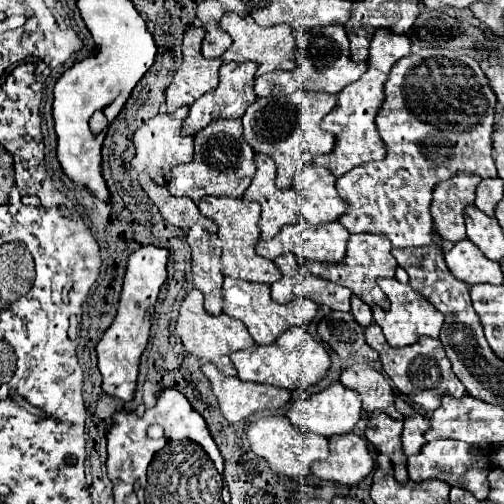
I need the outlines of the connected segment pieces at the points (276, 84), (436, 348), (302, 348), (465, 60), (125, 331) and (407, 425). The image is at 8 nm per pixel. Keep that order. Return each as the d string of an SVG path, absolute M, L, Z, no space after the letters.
M330 25L312 29L308 35L296 35L296 69L294 71L274 71L256 79L254 93L258 97L272 95L290 95L298 89L324 91L324 93L340 93L348 83L354 83L366 73L364 63L354 63L348 53L348 37L344 27Z
M372 323L366 331L366 343L380 355L382 361L382 369L384 373L394 381L396 389L404 395L410 395L414 403L418 403L420 407L424 407L426 411L434 411L440 403L440 399L444 395L452 395L452 383L456 385L456 397L464 395L464 387L462 383L456 379L456 375L452 373L450 361L444 353L444 347L438 339L420 339L418 343L414 343L412 347L402 347L402 349L392 349L386 347L386 339L382 339L382 331L376 323Z
M290 327L272 345L256 345L252 351L236 351L232 363L238 369L238 377L248 383L268 383L282 389L308 389L310 385L322 381L330 367L330 357L322 343L314 341L302 327Z
M424 49L426 55L402 57L390 71L384 85L384 103L376 115L376 127L386 143L388 155L382 161L354 167L336 181L338 193L350 203L350 213L340 223L350 233L376 233L390 239L392 247L424 247L432 243L430 199L434 183L448 179L458 171L470 171L480 177L496 177L490 155L490 135L494 133L496 95L488 85L482 67L464 51Z
M142 245L134 253L130 253L128 263L126 263L124 283L122 283L118 313L112 325L106 329L106 333L96 345L98 369L102 373L102 389L124 401L130 401L134 397L136 379L138 379L138 363L148 343L154 303L156 303L160 285L166 281L166 261L168 261L168 251L154 245Z
M396 399L396 409L404 415L402 449L404 449L404 453L406 453L408 457L410 457L410 455L416 455L416 453L426 445L424 431L430 429L430 421L428 421L428 417L420 415L412 405L408 405L408 403L402 401L402 399Z

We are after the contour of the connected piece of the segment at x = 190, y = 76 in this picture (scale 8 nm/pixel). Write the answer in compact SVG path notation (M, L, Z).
M190 27L184 35L182 43L184 61L166 91L168 113L176 111L182 105L192 105L198 97L202 97L208 91L214 91L218 85L218 69L222 61L206 59L200 53L202 39L204 39L202 27Z

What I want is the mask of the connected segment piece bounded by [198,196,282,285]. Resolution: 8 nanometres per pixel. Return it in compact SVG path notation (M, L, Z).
M206 196L198 203L198 209L204 217L212 219L218 225L218 239L222 241L222 263L220 271L226 277L236 277L252 283L274 283L282 275L274 269L270 259L262 259L256 255L254 247L258 243L258 215L260 207L256 203L244 203L242 199L226 199L226 197Z

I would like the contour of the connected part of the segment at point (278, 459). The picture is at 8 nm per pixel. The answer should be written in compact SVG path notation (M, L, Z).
M270 415L254 421L250 425L250 447L252 451L268 463L268 467L286 477L306 477L310 475L310 465L314 461L322 461L328 457L328 439L314 433L302 433L298 431L288 417L282 415Z

